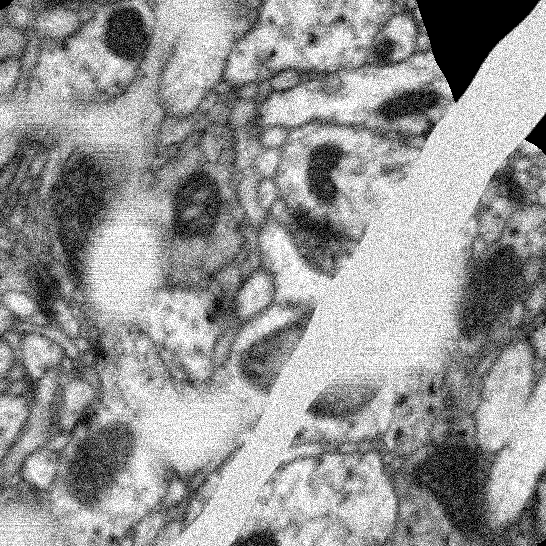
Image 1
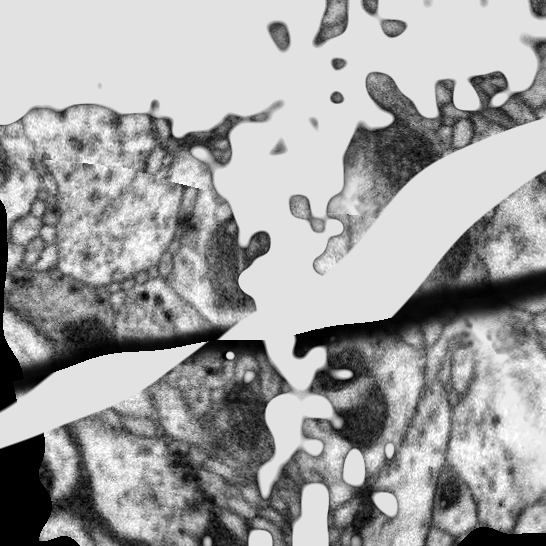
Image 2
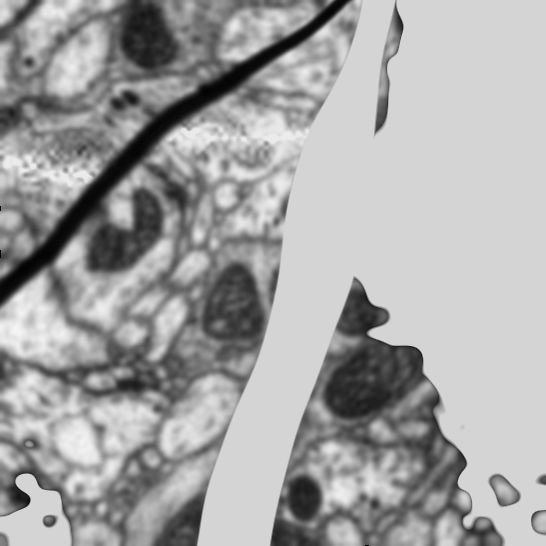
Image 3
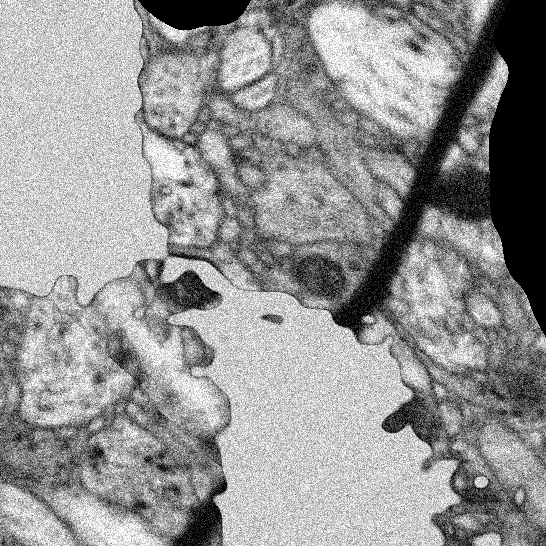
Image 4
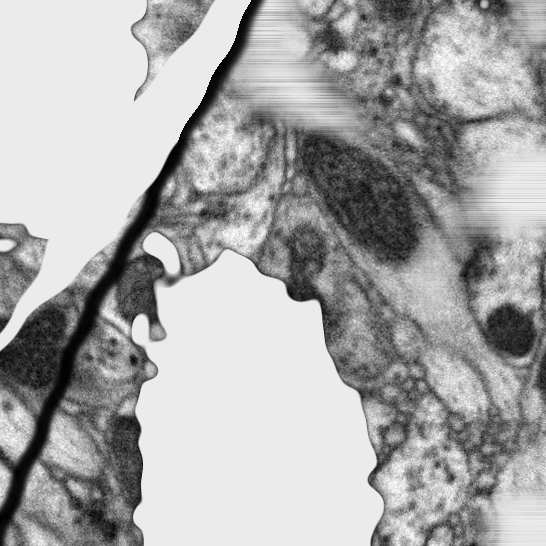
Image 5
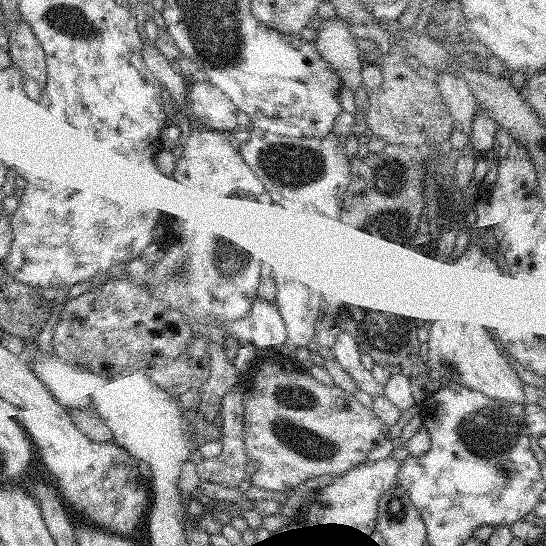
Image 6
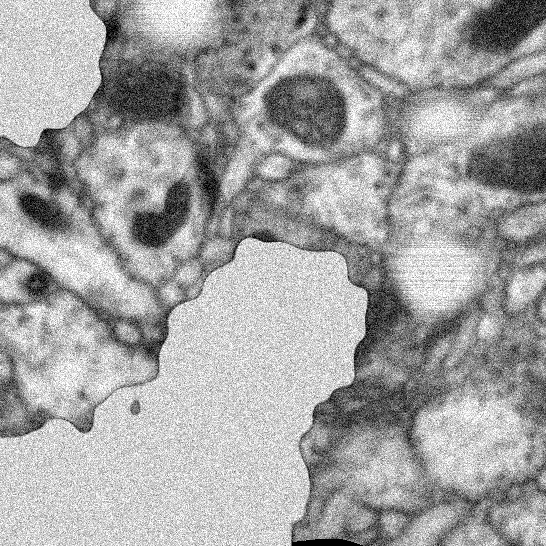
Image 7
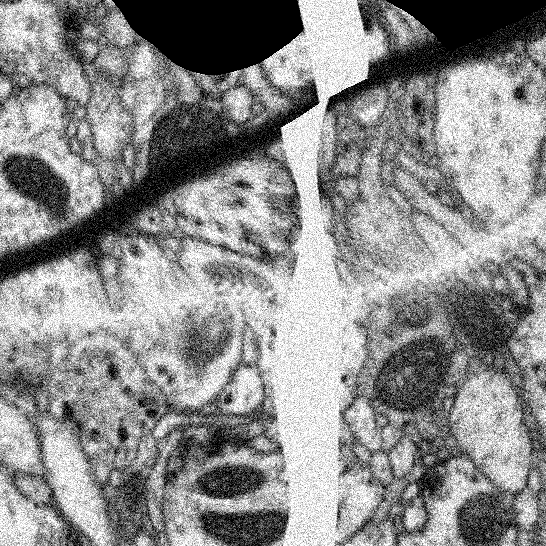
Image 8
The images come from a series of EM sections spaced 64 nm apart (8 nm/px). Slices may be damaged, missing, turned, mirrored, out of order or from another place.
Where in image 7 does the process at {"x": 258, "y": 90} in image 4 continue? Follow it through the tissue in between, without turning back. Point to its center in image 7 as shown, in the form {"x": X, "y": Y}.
{"x": 524, "y": 287}

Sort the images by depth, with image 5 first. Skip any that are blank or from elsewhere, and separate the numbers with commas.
5, 1, 7, 3, 2, 8, 6, 4

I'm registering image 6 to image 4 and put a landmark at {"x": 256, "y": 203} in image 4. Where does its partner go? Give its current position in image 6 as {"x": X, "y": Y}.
{"x": 372, "y": 104}

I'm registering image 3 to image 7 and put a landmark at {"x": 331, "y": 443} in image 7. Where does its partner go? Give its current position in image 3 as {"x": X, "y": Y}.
{"x": 413, "y": 475}

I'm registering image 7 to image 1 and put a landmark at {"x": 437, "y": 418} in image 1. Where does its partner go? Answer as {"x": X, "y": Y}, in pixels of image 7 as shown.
{"x": 255, "y": 4}

